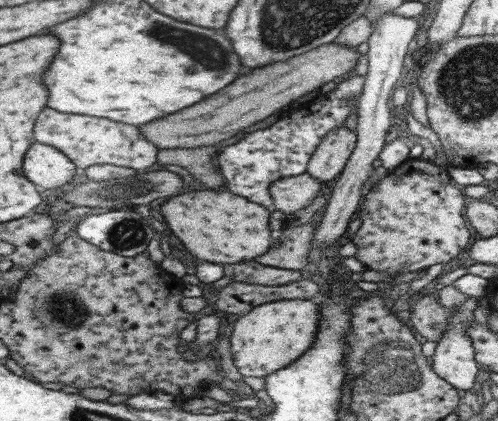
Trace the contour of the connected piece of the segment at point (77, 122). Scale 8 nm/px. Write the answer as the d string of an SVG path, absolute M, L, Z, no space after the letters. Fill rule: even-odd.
M52 108L44 110L44 116L40 116L40 124L36 126L37 141L60 148L75 161L78 168L86 170L98 164L112 164L146 172L158 163L161 148L156 147L149 138L144 138L141 130L142 128L125 122L96 116L64 114Z

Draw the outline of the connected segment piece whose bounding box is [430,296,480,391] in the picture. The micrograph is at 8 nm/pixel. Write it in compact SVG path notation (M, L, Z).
M468 296L466 303L458 307L458 310L450 316L450 322L448 322L448 330L444 332L444 336L438 340L437 346L433 356L430 358L431 368L442 380L446 380L454 386L454 388L460 390L472 391L474 382L476 382L476 376L480 372L479 364L475 359L475 350L472 346L472 340L470 336L466 334L468 327L470 327L470 321L474 321L474 309L480 304L480 299L475 296Z

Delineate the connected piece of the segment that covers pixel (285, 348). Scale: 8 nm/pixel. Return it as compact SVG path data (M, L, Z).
M320 299L278 300L258 306L243 315L232 334L232 352L240 372L246 376L266 377L290 366L310 350L320 320Z

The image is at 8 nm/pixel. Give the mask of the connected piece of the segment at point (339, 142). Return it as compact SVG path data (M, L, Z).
M344 124L342 128L336 128L336 131L329 133L328 136L324 138L318 150L311 156L311 161L307 167L307 174L320 183L332 181L336 176L341 174L346 167L350 155L352 155L352 152L355 150L356 140L357 135L355 132L351 132L346 124Z

